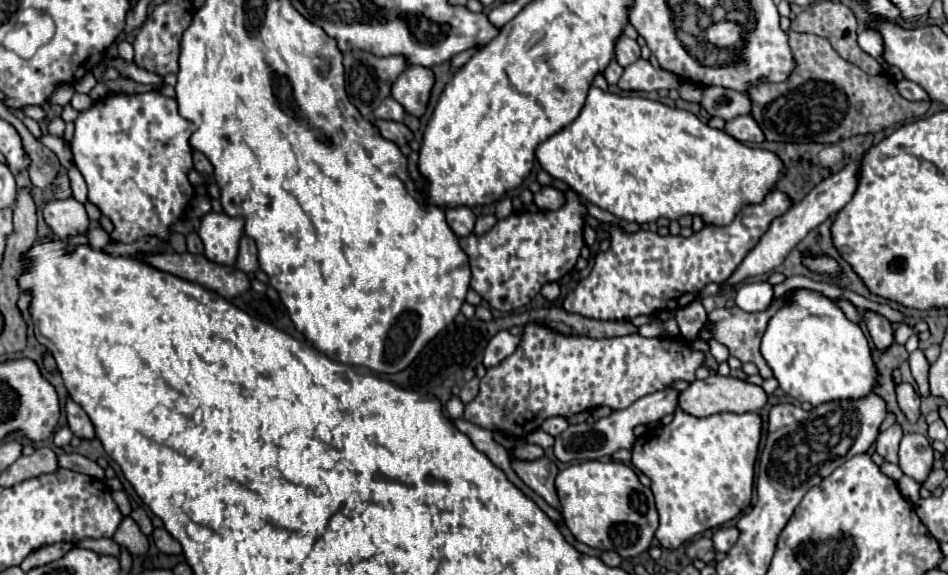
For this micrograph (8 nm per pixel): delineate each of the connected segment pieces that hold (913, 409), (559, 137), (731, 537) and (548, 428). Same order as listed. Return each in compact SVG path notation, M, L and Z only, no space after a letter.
M895 383L895 395L901 411L909 421L917 421L919 417L919 395L909 383Z
M595 85L589 87L587 91L587 99L585 99L585 105L579 113L579 117L569 123L565 129L561 129L557 135L551 135L547 141L543 141L537 151L535 151L541 167L553 177L553 179L559 179L559 181L565 181L573 191L577 191L583 199L587 199L589 203L601 207L601 209L607 209L611 211L615 217L619 219L625 219L625 221L633 221L633 223L655 223L659 217L667 217L667 219L681 219L683 215L701 215L705 223L713 223L713 225L729 225L737 211L745 205L745 203L761 203L761 199L773 189L781 169L783 169L783 163L779 161L779 157L771 151L765 151L765 149L751 149L743 143L739 143L737 139L733 139L731 135L727 135L725 131L719 131L719 129L713 129L709 127L707 123L699 121L693 113L689 111L681 111L681 109L673 109L673 107L667 107L659 101L651 101L651 99L643 99L643 97L623 97L623 95L615 95L611 91L603 91Z
M721 527L719 531L713 533L713 543L715 543L715 549L725 553L729 551L739 539L739 529L737 527Z
M549 417L549 419L545 419L543 425L541 425L541 429L543 429L545 433L553 435L553 437L559 435L561 431L565 431L565 427L569 427L569 423L567 423L565 417Z

